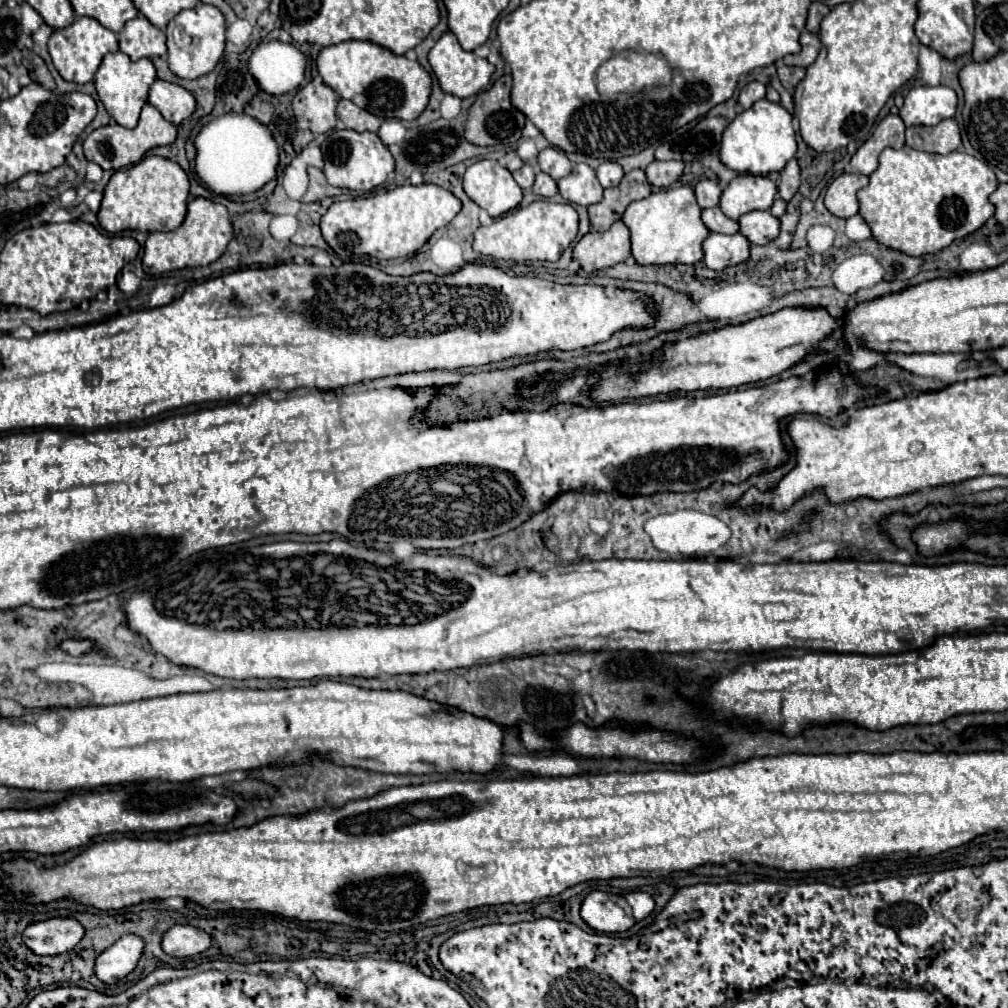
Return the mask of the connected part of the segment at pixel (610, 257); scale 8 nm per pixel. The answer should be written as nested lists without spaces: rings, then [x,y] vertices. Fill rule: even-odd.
[[[622,220],[614,222],[612,228],[606,232],[590,230],[574,246],[574,258],[588,274],[620,264],[628,256],[630,256],[630,230]]]

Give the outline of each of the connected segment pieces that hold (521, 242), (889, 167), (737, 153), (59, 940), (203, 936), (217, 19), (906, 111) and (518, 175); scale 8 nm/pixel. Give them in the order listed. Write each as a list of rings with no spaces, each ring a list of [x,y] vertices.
[[[536,200],[526,208],[518,208],[496,218],[490,226],[480,226],[474,234],[474,250],[486,256],[536,262],[536,260],[558,260],[562,252],[574,242],[578,234],[578,212],[570,204],[556,204],[548,200]]]
[[[904,146],[900,150],[896,148],[886,148],[882,154],[880,154],[880,166],[870,174],[870,184],[866,188],[862,188],[858,192],[858,202],[860,202],[860,216],[868,222],[868,226],[872,228],[872,236],[884,244],[886,248],[892,248],[892,250],[900,250],[908,256],[924,256],[924,254],[932,254],[932,252],[938,252],[946,246],[950,246],[954,240],[960,240],[972,232],[976,232],[978,228],[982,228],[986,224],[988,218],[994,216],[994,204],[990,204],[988,196],[996,190],[998,186],[998,180],[996,180],[996,174],[994,173],[993,167],[988,164],[984,159],[974,158],[966,152],[950,152],[946,156],[938,156],[938,154],[928,154],[928,152],[918,152],[910,146]]]
[[[766,98],[758,100],[752,108],[740,112],[724,130],[720,158],[722,162],[740,174],[772,174],[782,172],[782,168],[796,156],[798,142],[792,126],[792,114],[776,102]]]
[[[48,918],[44,922],[34,922],[23,932],[23,941],[36,954],[64,954],[70,952],[84,936],[84,926],[68,918]]]
[[[172,926],[164,938],[162,938],[162,948],[170,956],[194,956],[212,946],[212,936],[200,928],[194,926]]]
[[[198,4],[194,10],[184,10],[180,12],[166,28],[166,46],[168,46],[168,66],[170,70],[184,78],[184,80],[194,80],[200,78],[208,72],[212,72],[224,54],[224,16],[216,6],[210,4]]]
[[[918,86],[912,88],[904,106],[900,108],[900,118],[906,126],[936,126],[940,120],[952,118],[956,114],[958,98],[948,86]]]
[[[524,164],[524,166],[522,166],[518,172],[514,172],[512,176],[514,176],[514,180],[518,182],[520,188],[532,188],[532,184],[534,184],[534,168],[528,166],[528,164]]]

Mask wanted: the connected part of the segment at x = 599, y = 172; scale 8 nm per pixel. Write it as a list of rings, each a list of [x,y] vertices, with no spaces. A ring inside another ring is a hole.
[[[604,162],[596,168],[596,176],[598,176],[598,180],[604,188],[612,188],[612,186],[620,184],[620,180],[624,176],[624,170],[618,162]]]

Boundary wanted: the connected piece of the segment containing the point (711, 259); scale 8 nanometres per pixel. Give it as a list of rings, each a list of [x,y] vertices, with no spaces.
[[[712,232],[704,240],[702,248],[704,248],[704,264],[712,270],[724,270],[728,266],[742,264],[750,256],[750,242],[740,232],[732,236]]]

